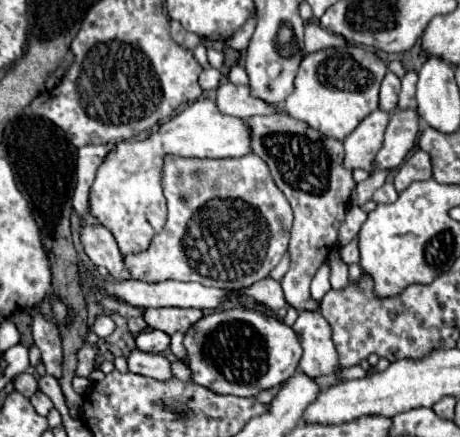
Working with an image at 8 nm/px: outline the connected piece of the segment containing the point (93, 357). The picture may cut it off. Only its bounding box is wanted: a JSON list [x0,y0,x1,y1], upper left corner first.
[77,341,99,377]

